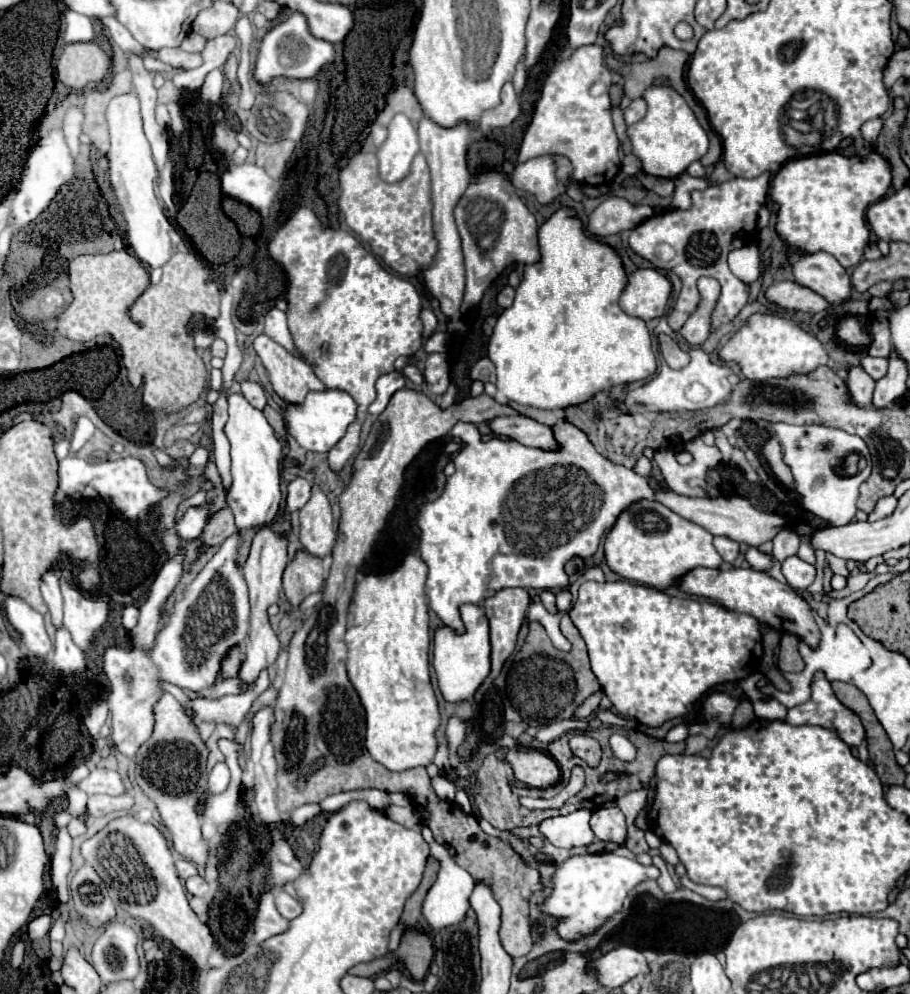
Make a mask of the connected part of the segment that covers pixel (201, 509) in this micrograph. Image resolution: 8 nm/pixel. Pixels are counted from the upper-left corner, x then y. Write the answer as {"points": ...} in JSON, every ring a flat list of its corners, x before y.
{"points":[[205,501,199,507,189,507,181,519,173,521,173,531,183,543,193,543,201,537,205,525,209,523,209,517,213,515,213,501]]}

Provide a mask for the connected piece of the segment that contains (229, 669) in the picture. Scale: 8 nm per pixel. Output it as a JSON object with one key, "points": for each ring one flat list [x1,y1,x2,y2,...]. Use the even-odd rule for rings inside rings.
{"points":[[239,647,231,649,231,651,229,651,229,655,227,655,227,657,225,657,225,661,223,661,221,677,233,677,233,675,237,675,241,661,243,661,243,653,239,651]]}

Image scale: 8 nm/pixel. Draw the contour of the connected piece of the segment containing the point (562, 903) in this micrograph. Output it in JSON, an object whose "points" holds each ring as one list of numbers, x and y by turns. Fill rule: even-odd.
{"points":[[585,853,573,855,557,865,551,883,553,889,549,897,539,903,543,915,557,919,555,931,565,941,577,941,599,931,615,913,621,911,627,893,643,881,659,879,659,869,655,865,641,865,635,859,627,859,615,853]]}

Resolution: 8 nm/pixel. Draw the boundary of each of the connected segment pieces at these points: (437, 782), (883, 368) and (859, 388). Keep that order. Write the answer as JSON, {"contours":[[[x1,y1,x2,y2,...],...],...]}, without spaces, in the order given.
{"contours":[[[437,775,435,779,431,779,431,785,433,785,437,797,441,797,443,801,451,801,455,797,455,785,453,785,453,781]],[[861,355,861,367,875,379,879,381,881,377,885,377,887,373,887,359,879,359,879,357,869,357,869,355]],[[851,369,847,373,847,387,849,387,851,399,857,405,861,405,861,407,869,407,871,405,875,381,863,369]]]}

